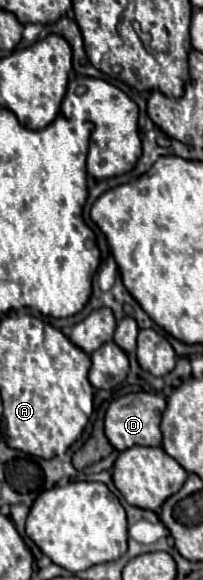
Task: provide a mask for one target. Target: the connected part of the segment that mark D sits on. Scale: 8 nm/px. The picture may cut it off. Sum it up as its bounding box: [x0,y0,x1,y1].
[104,392,166,452]

